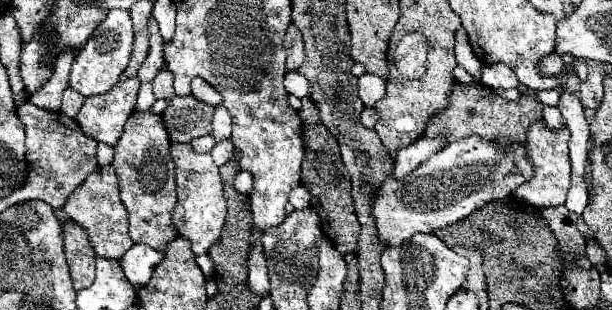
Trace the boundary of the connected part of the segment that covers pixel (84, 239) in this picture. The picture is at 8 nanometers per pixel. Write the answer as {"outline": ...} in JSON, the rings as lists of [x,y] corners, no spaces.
{"outline":[[[74,220],[62,222],[62,236],[64,236],[64,254],[74,288],[76,290],[88,288],[94,280],[96,270],[96,252],[92,248],[90,236],[86,228],[76,224]]]}

